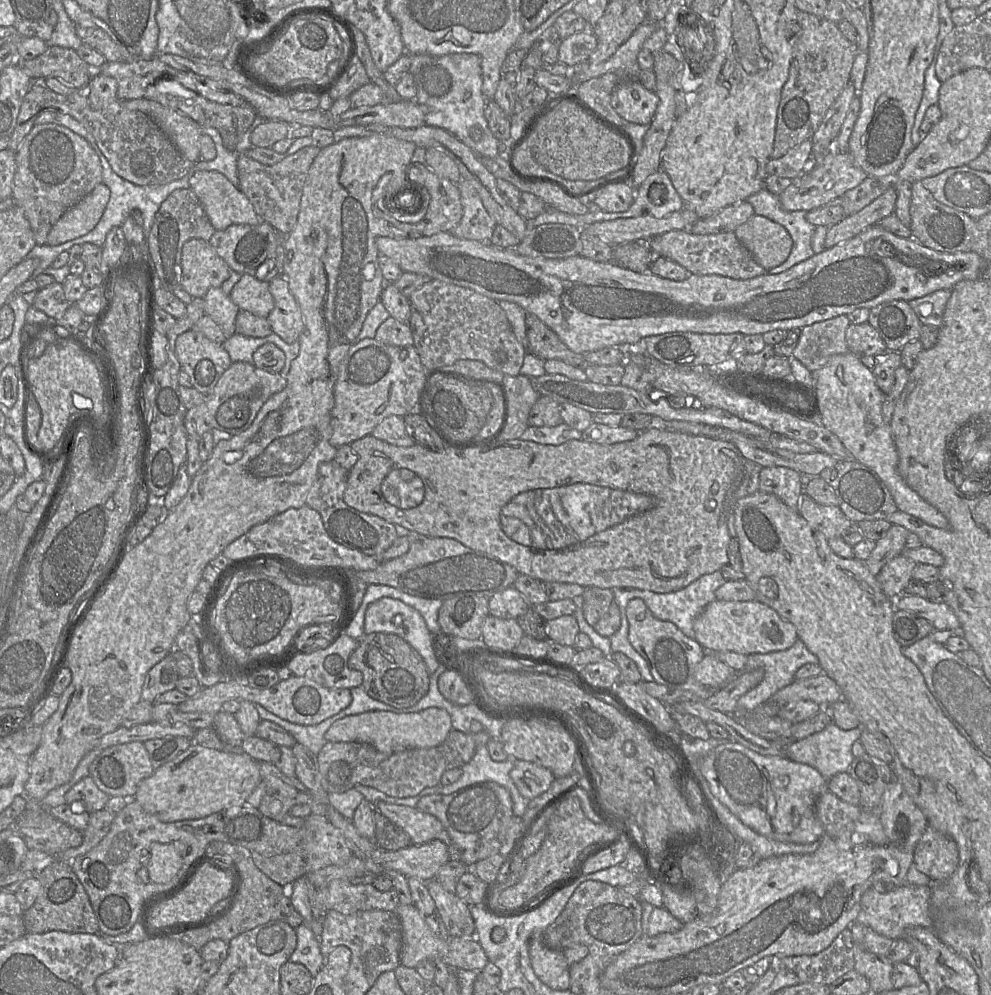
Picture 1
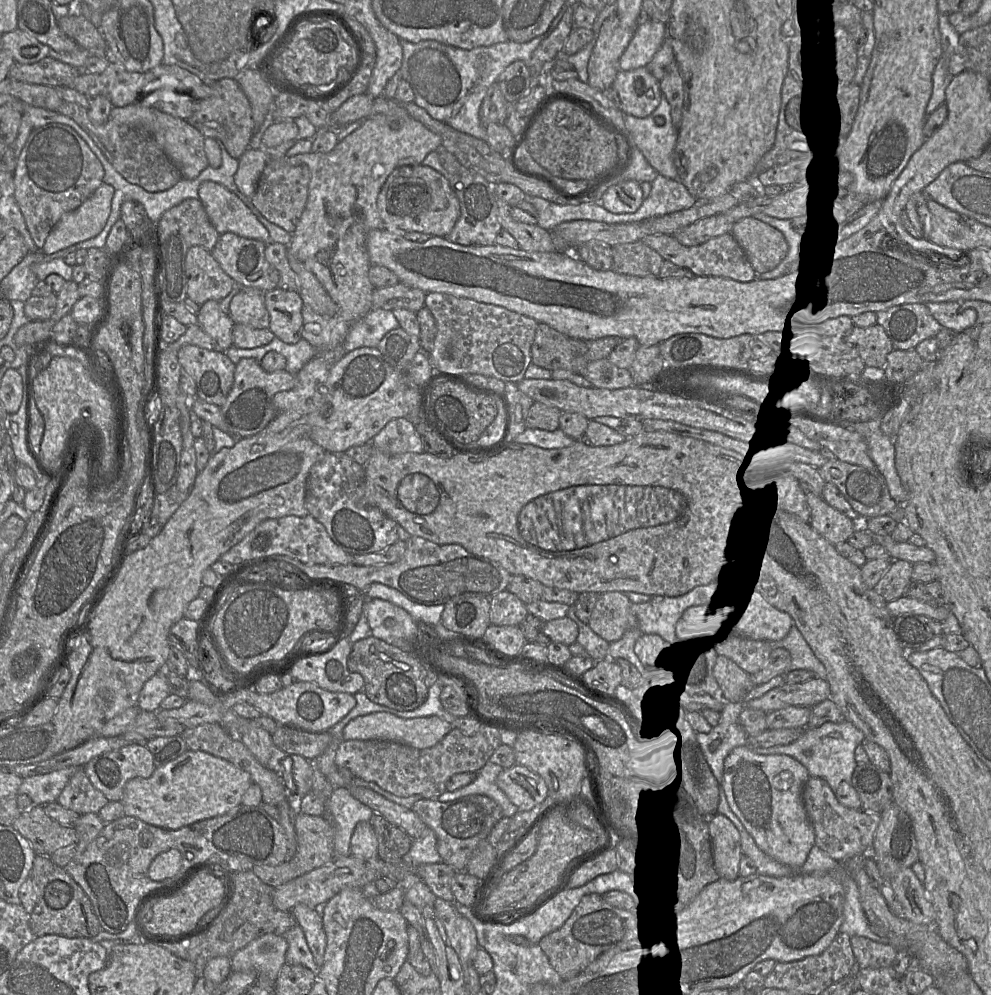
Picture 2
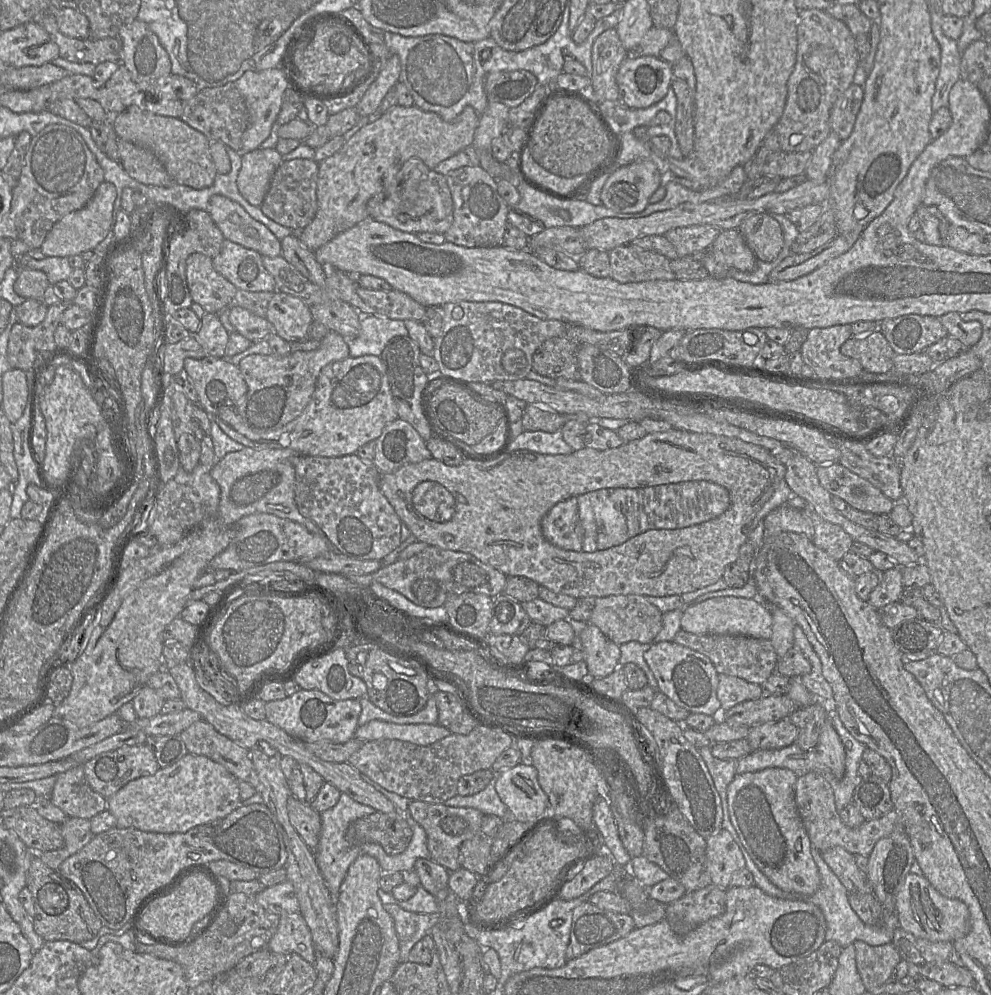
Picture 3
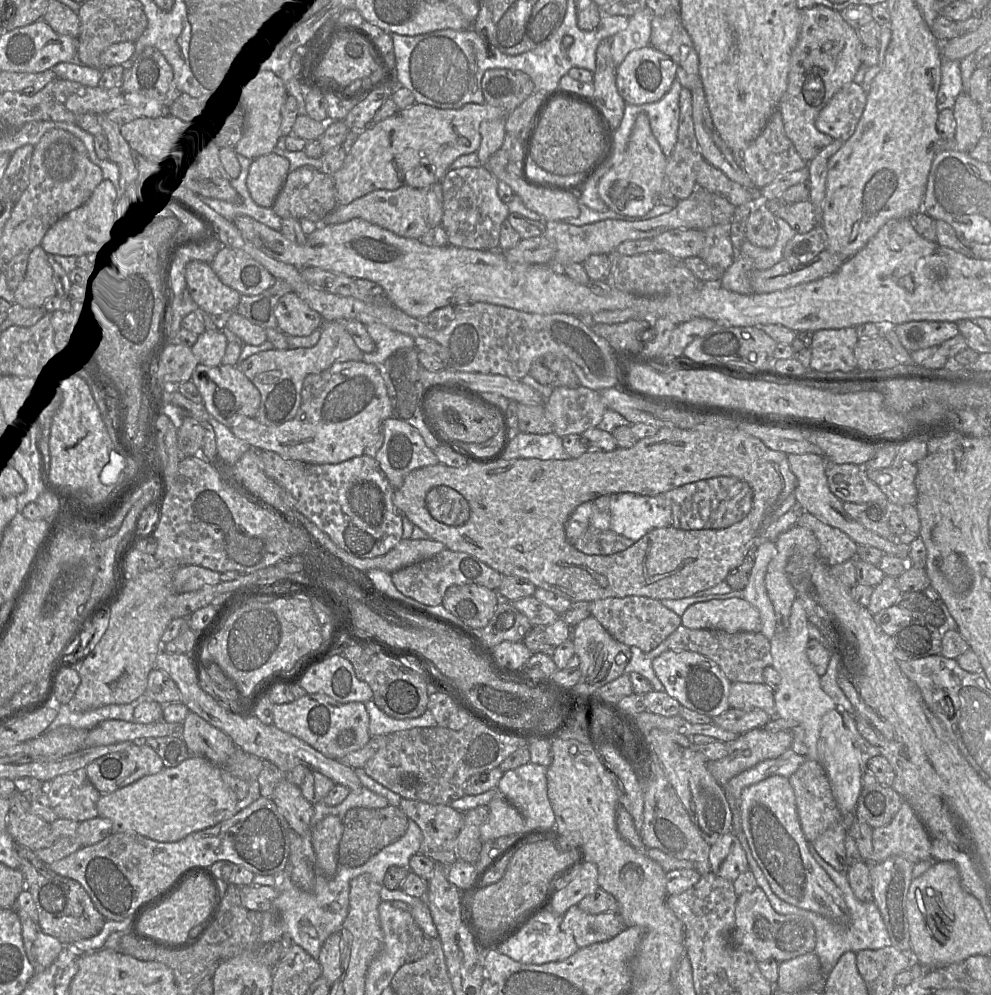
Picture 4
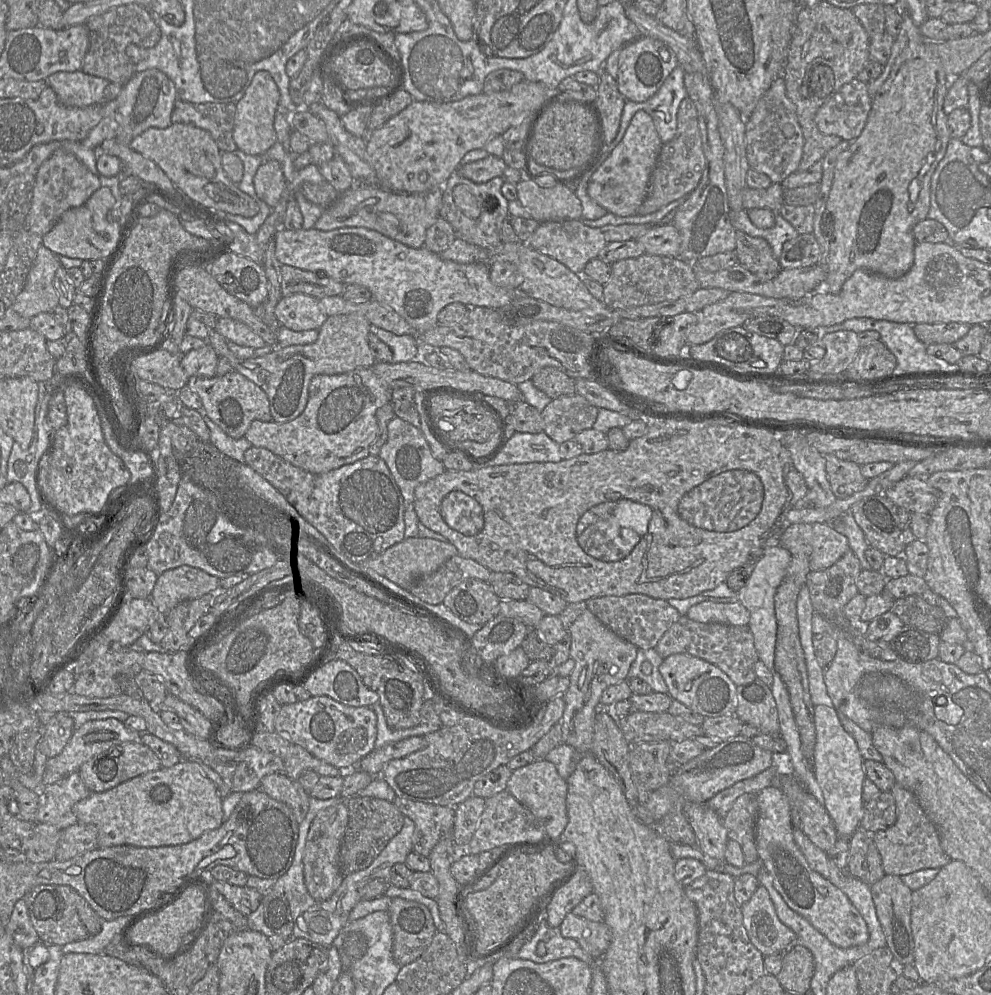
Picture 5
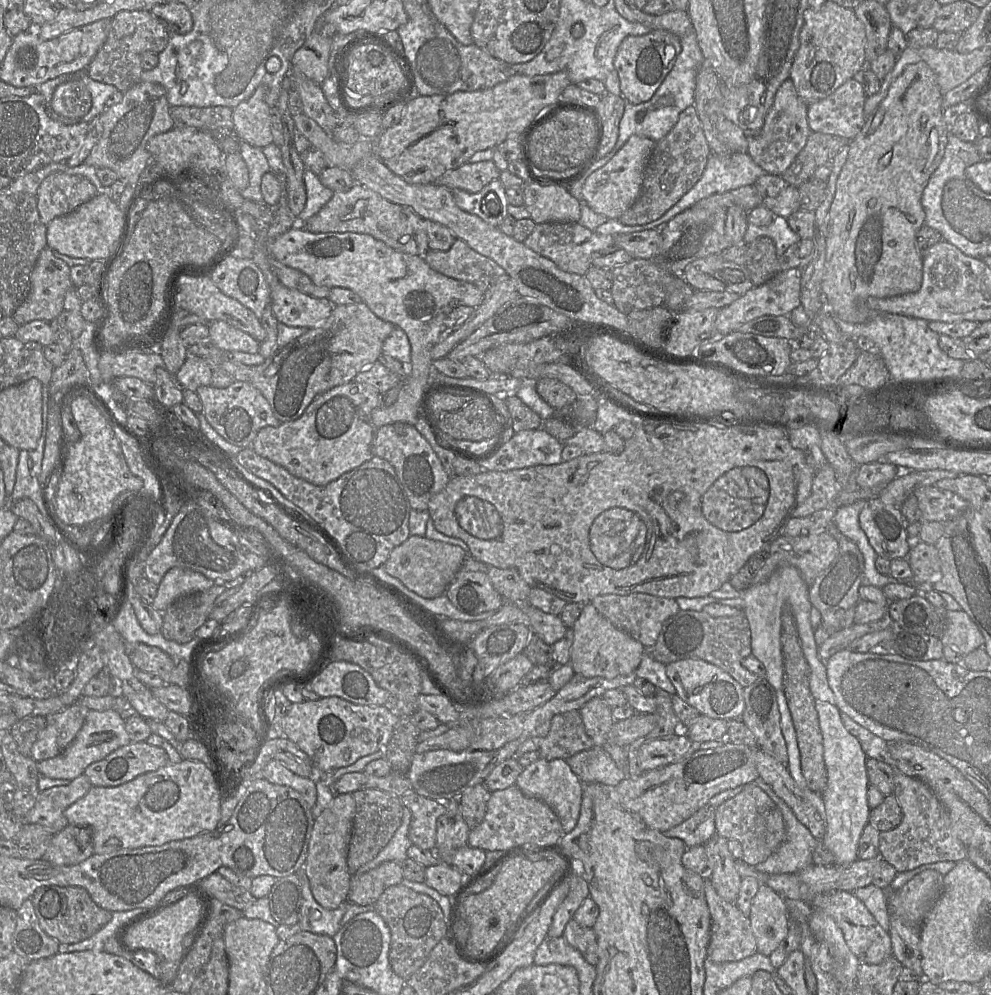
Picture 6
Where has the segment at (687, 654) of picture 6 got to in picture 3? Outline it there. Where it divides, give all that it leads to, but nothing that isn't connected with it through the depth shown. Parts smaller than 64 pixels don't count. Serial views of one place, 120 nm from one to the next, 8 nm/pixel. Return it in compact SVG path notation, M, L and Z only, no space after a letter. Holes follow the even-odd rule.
M681 629L673 641L707 656L719 674L739 677L759 685L763 685L775 672L779 659L770 639L744 635L693 634Z

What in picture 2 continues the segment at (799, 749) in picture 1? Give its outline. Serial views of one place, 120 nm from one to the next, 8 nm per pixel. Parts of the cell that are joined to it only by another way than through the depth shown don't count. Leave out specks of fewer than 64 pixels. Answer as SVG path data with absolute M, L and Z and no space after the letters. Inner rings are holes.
M828 722L817 728L805 728L802 735L790 744L760 749L757 754L777 754L793 757L807 768L810 776L825 780L835 792L843 781L851 782L857 765L855 750L857 746L862 745L864 740L864 733L851 722Z

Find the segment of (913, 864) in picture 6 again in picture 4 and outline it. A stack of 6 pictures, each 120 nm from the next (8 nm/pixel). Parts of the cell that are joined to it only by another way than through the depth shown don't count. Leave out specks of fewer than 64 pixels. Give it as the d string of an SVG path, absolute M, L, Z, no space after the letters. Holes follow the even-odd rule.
M905 800L887 825L873 829L873 853L869 864L880 863L891 856L902 856L914 864L932 860L930 835L911 805Z

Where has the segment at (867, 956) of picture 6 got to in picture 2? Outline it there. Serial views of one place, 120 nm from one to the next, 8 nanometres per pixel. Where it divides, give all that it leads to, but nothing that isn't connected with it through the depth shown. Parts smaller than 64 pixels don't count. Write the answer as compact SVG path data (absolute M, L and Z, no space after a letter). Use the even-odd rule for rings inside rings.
M744 745L734 748L726 757L720 784L730 810L756 845L777 862L789 866L794 873L802 868L809 852L816 845L814 828L802 798L804 785L809 778L807 768L793 757L757 754L749 746Z

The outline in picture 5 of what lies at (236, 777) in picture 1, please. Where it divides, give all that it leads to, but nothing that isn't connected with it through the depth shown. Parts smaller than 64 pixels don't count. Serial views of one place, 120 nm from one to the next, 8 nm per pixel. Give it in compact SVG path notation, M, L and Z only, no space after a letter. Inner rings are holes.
M183 759L172 767L162 767L139 775L110 790L91 793L74 805L73 812L78 822L94 824L97 827L99 848L118 845L159 847L185 844L199 838L207 831L219 828L223 823L222 801L223 798L217 787L202 772L201 765Z

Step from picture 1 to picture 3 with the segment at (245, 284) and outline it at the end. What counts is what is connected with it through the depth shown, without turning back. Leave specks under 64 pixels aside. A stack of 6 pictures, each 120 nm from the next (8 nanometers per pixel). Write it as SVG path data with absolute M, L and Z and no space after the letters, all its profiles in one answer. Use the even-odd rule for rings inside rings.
M238 306L230 310L229 320L235 331L252 343L266 339L271 332L274 332L272 324L266 317L256 316L250 311Z

